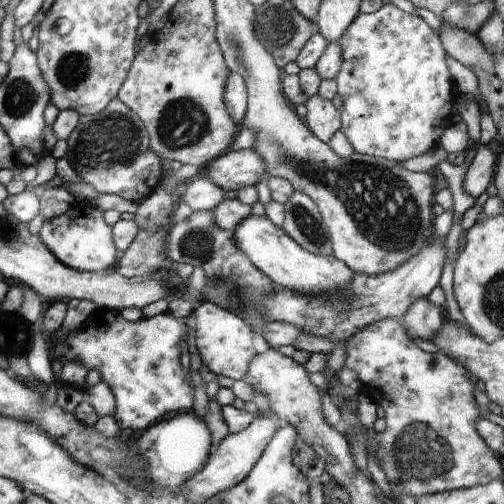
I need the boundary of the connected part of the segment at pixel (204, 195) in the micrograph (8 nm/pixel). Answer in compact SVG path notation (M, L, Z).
M204 175L196 176L189 181L188 188L182 194L182 203L188 204L193 211L212 211L222 200L225 190Z

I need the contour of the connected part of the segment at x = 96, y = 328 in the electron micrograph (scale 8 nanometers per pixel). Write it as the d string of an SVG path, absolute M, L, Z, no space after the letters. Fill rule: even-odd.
M110 308L96 310L87 320L84 320L76 330L54 330L48 332L46 348L50 361L60 362L62 366L66 362L80 362L88 370L98 370L102 380L108 383L115 395L116 410L114 418L120 430L144 430L150 424L161 420L160 416L170 416L172 413L193 412L194 398L192 388L188 384L186 374L180 366L180 338L184 330L188 330L180 320L176 320L172 313L165 311L152 317L143 317L137 321L128 321L120 311Z

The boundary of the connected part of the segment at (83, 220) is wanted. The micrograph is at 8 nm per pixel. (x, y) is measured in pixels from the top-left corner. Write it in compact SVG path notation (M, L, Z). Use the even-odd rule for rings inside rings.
M87 199L78 200L68 212L54 218L46 218L39 231L44 246L52 251L64 266L89 273L108 272L116 262L116 248L112 242L110 226L102 218L102 209L90 206Z

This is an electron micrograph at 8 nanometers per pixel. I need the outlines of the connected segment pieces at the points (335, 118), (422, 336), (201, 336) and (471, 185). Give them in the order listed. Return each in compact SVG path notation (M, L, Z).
M320 95L308 97L305 106L307 114L305 121L310 129L325 143L341 128L341 113L331 100Z
M427 298L411 306L411 309L404 314L402 322L412 340L433 341L440 336L440 330L444 328L440 309L430 304Z
M202 301L202 304L195 309L194 315L197 350L204 365L217 376L242 381L247 376L251 362L257 354L252 344L255 334L251 325L233 311L224 310L224 307L206 301Z
M481 142L464 176L464 190L472 198L478 198L493 182L496 162L497 154Z

